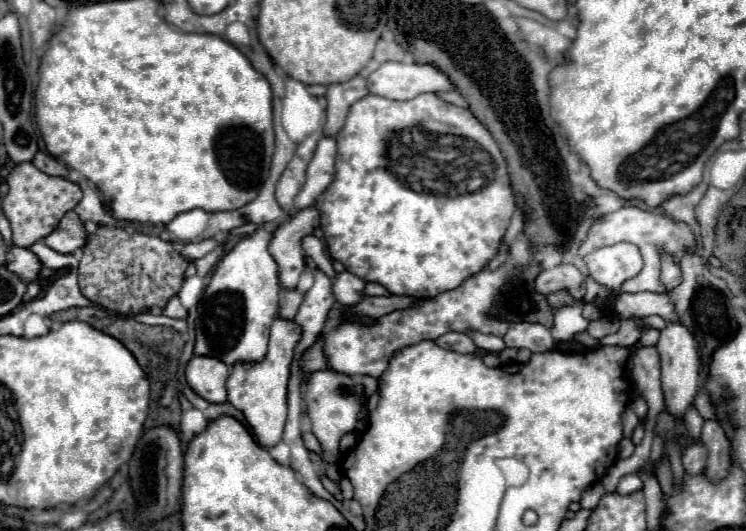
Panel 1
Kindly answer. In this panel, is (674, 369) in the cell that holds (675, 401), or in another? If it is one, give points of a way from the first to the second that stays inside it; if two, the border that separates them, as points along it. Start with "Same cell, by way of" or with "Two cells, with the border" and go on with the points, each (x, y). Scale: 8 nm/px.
Same cell, by way of (680, 386)

